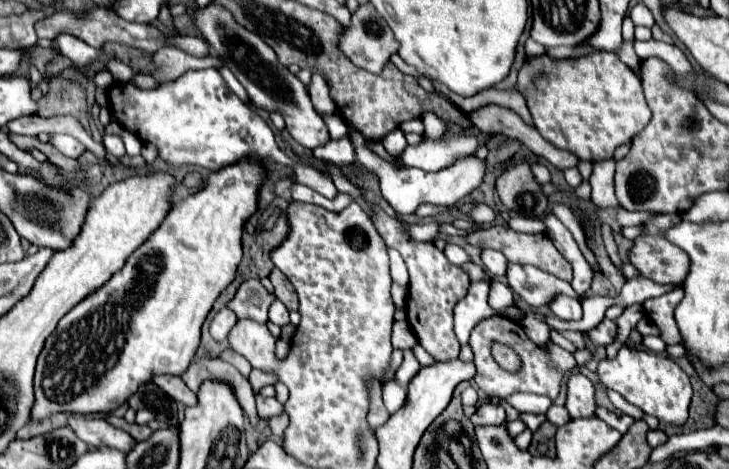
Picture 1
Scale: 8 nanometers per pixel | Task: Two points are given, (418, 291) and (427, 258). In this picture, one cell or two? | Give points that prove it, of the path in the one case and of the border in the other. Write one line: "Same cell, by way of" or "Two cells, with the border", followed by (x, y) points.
Same cell, by way of (429, 291)

